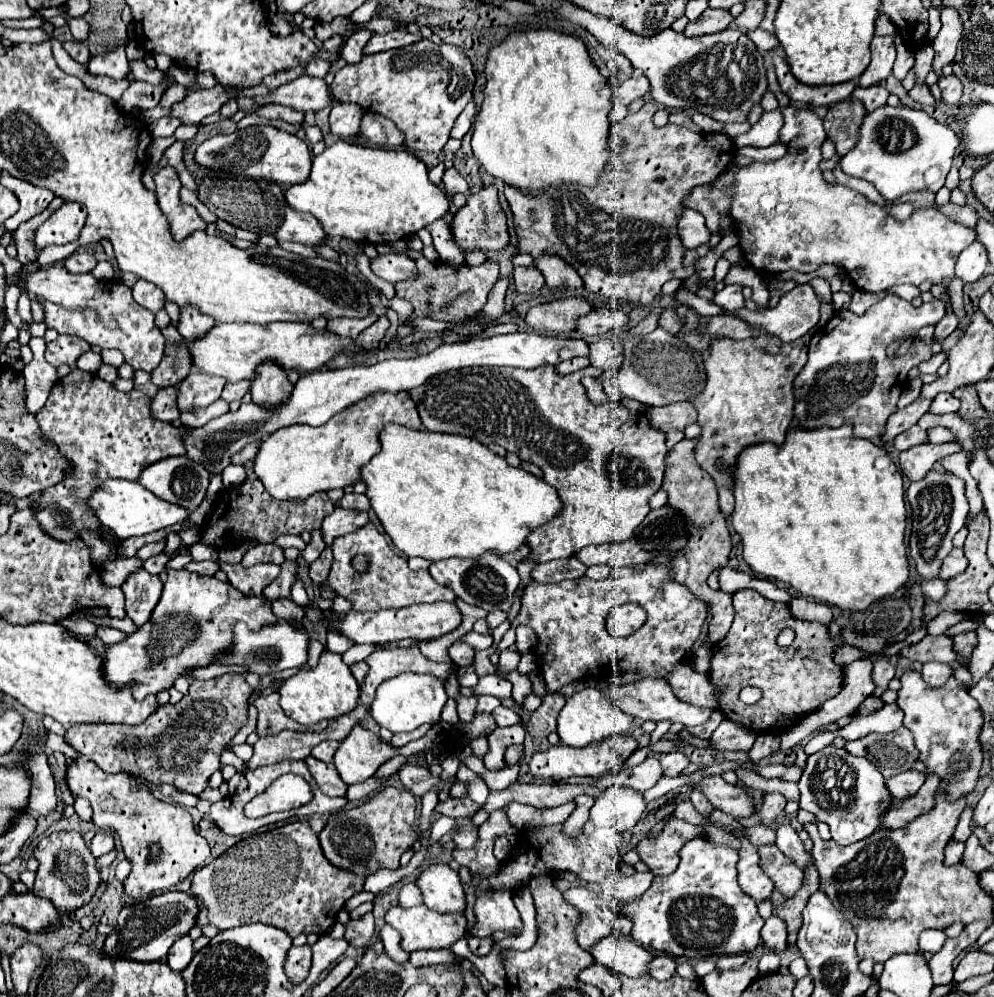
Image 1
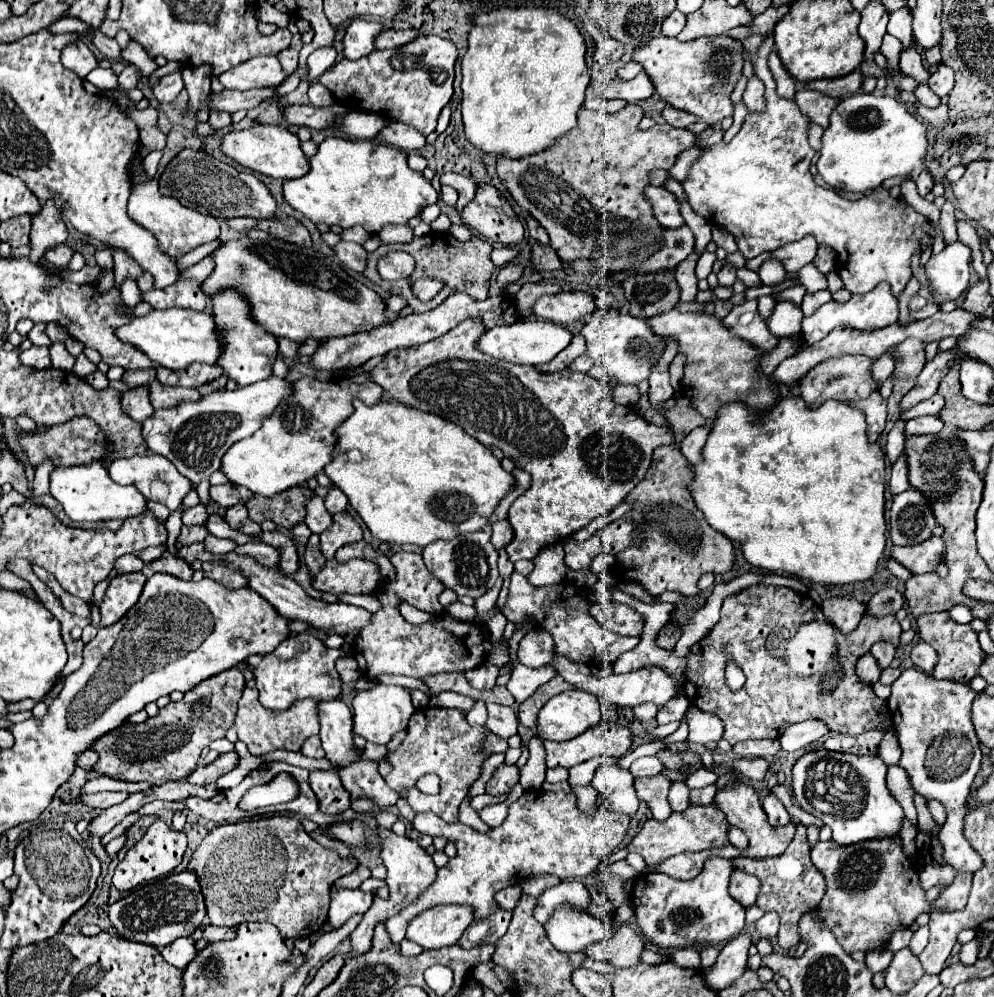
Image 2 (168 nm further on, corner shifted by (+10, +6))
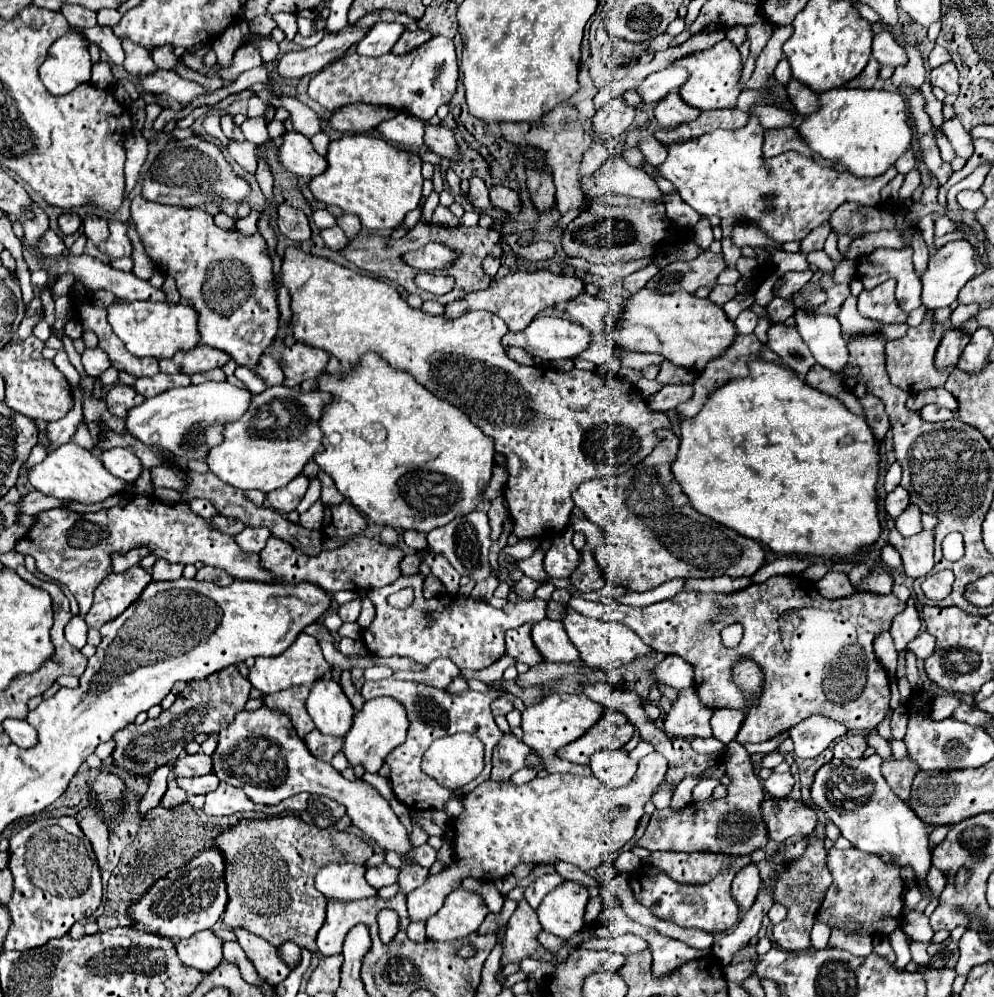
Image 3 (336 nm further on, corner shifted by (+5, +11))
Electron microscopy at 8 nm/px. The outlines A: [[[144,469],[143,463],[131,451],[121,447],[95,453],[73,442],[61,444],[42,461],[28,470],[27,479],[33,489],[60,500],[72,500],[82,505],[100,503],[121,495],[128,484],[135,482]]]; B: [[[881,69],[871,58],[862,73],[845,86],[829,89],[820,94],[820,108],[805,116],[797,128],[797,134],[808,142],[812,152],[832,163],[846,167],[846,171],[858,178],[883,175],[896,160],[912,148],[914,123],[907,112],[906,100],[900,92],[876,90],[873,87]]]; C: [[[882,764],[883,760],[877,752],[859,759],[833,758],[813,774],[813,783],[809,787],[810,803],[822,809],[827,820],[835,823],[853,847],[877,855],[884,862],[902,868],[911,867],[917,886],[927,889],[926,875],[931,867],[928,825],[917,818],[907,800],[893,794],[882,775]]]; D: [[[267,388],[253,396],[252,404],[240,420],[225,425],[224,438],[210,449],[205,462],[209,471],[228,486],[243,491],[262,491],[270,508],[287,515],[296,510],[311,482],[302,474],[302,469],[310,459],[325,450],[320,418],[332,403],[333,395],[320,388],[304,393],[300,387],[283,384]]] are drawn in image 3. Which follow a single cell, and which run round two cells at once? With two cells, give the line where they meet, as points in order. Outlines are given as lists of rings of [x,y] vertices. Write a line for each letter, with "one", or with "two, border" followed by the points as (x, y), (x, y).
A: two, border (100, 453), (102, 464), (112, 474), (129, 483)
B: two, border (844, 86), (858, 87), (872, 88)
C: one
D: two, border (301, 474), (295, 476), (284, 486), (279, 486), (266, 494)

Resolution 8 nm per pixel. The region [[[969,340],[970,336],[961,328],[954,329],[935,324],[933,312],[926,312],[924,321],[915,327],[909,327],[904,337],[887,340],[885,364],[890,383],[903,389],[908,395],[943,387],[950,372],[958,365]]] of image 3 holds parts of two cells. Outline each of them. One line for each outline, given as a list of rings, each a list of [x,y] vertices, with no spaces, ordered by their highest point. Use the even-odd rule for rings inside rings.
[[[928,311],[924,321],[915,327],[909,327],[904,337],[887,340],[885,364],[890,383],[903,389],[908,395],[943,387],[954,368],[950,366],[944,371],[937,371],[935,368],[935,351],[939,347],[944,331],[945,327],[935,324],[933,312]]]
[[[945,327],[939,347],[935,351],[935,368],[937,371],[947,370],[950,366],[957,366],[960,356],[970,336],[965,334],[961,328]]]

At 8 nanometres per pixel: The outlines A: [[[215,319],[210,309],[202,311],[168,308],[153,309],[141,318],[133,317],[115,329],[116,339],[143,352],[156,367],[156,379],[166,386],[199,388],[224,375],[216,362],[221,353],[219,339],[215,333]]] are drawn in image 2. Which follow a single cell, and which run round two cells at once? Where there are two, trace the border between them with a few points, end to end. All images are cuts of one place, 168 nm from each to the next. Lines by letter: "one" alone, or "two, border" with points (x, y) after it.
A: two, border (215, 364), (193, 362), (177, 370), (172, 370), (162, 365), (155, 366)

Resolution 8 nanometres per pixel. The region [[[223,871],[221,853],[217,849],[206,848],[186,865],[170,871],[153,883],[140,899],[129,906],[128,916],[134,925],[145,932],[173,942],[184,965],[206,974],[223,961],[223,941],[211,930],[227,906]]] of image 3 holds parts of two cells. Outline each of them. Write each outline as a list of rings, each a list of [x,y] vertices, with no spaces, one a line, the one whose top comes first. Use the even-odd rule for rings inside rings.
[[[206,848],[186,865],[170,871],[153,883],[140,899],[129,906],[128,916],[134,925],[145,932],[165,937],[173,944],[195,935],[197,931],[211,930],[227,906],[223,871],[221,853],[217,849]]]
[[[203,930],[178,941],[175,947],[184,965],[206,974],[223,961],[222,944],[222,939],[212,930]]]

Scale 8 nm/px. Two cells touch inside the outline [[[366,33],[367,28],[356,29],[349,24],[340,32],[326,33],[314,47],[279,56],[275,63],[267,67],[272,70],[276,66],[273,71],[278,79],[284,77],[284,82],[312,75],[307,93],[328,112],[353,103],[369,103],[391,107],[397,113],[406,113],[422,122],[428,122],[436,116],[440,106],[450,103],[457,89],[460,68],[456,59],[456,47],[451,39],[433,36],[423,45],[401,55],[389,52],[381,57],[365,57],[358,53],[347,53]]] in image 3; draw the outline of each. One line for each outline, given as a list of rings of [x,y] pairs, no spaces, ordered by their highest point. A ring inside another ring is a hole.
[[[351,24],[342,31],[324,35],[316,46],[304,48],[302,51],[289,52],[279,56],[275,63],[267,65],[272,70],[276,66],[276,77],[284,77],[282,81],[304,78],[318,73],[323,67],[342,57],[348,49],[359,43],[367,33],[367,28],[356,29]]]
[[[438,35],[401,55],[389,52],[381,57],[365,57],[358,53],[345,53],[313,74],[307,93],[328,112],[353,103],[369,103],[391,107],[397,113],[428,122],[436,116],[440,106],[452,100],[457,89],[459,68],[455,44],[448,37]]]

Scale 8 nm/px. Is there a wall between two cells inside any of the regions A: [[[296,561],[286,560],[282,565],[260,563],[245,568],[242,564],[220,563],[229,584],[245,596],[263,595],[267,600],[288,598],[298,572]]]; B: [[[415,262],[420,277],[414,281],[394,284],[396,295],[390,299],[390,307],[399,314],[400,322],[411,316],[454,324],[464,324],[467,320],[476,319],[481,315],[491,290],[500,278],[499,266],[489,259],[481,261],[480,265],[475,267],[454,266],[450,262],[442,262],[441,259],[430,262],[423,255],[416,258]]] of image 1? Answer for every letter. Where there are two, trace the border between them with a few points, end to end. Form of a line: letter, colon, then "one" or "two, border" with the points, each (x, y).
A: two, border (281, 565), (278, 576), (262, 590), (262, 594)
B: two, border (396, 295), (406, 300), (412, 306), (413, 315)

